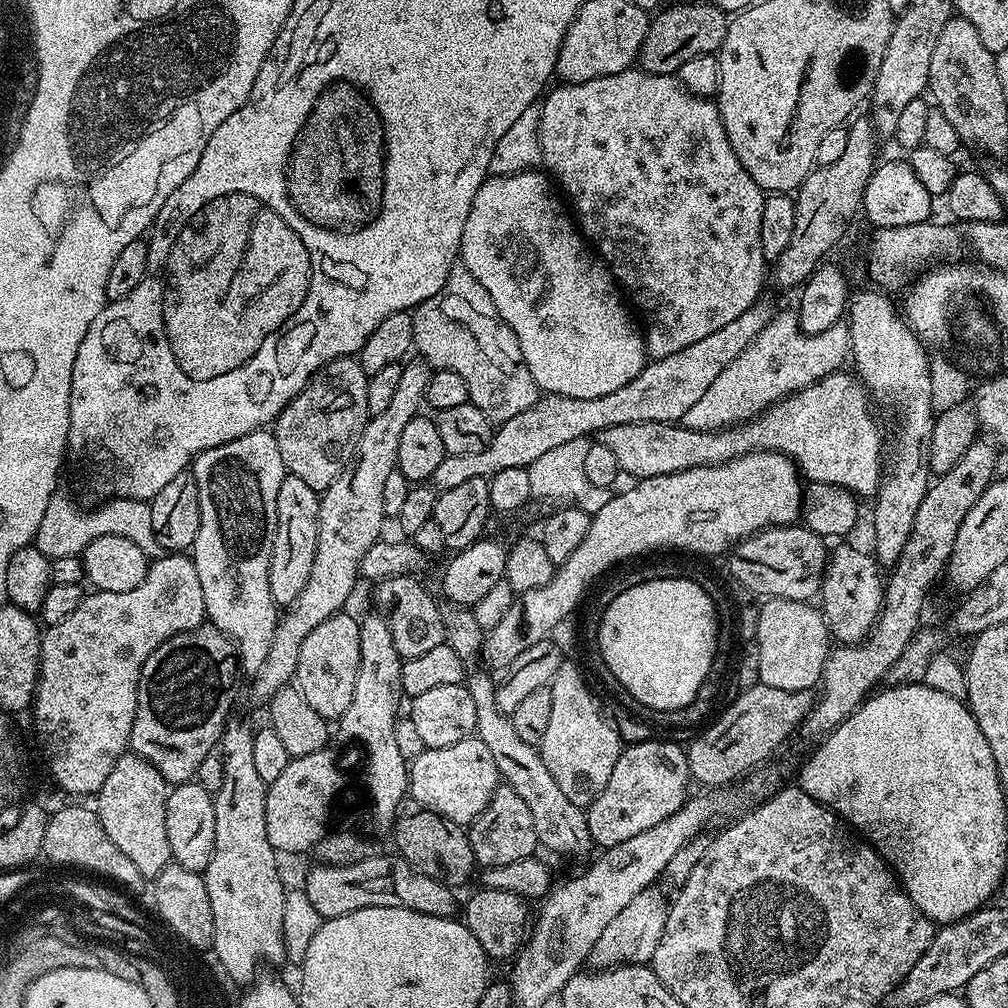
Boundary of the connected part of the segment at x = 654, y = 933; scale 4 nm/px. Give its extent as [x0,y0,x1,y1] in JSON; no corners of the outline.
[588,886,669,969]

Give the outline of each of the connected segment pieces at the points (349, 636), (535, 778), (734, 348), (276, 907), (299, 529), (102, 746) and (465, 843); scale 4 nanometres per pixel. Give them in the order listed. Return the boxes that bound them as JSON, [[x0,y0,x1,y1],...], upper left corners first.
[[294,610,360,722],[466,671,594,856],[430,298,777,492],[202,719,286,986],[270,475,320,606],[30,554,205,798],[395,810,476,890]]

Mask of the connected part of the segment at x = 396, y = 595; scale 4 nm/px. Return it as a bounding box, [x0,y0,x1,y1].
[375,574,445,658]

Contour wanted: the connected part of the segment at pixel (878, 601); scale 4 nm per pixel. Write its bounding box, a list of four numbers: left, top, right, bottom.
[818,542,885,645]

